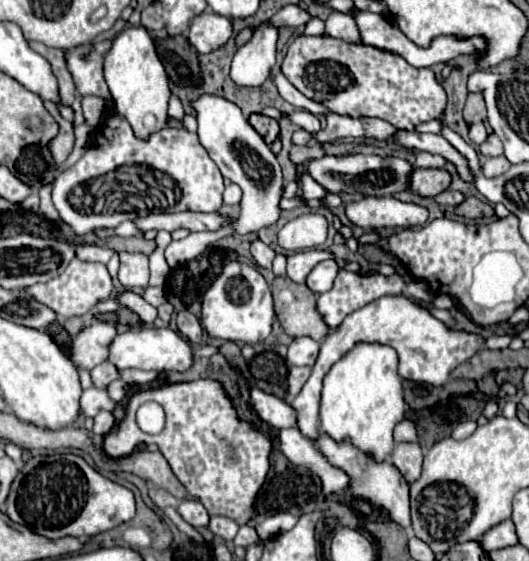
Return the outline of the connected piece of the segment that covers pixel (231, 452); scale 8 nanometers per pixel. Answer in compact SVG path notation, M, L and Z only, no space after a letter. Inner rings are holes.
M197 379L191 383L171 383L131 395L125 405L125 417L105 435L103 449L109 457L119 459L131 455L139 445L149 443L159 445L159 451L169 461L177 479L189 495L205 505L209 515L225 515L239 525L245 525L249 517L253 517L253 501L269 471L271 441L265 433L237 419L219 381ZM147 401L157 401L165 409L167 423L157 435L143 433L135 423L137 409Z

